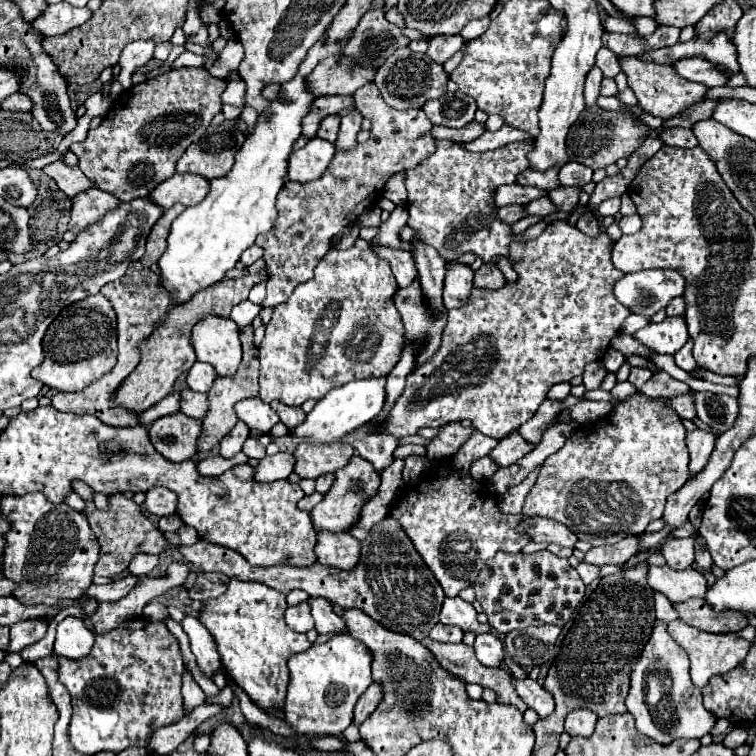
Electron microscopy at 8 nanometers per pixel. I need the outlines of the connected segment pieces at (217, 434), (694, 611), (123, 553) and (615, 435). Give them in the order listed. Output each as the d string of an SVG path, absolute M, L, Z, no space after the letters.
M246 326L246 328L240 330L240 342L242 342L244 358L242 358L242 364L240 364L238 372L234 376L216 378L212 388L208 390L208 412L202 418L202 434L198 438L198 452L212 450L230 432L230 428L238 422L238 416L234 414L234 404L238 400L258 396L258 352L252 346L252 336L254 336L252 326Z
M692 598L688 602L676 604L676 610L680 620L704 632L740 632L748 626L748 618L744 614L714 614L714 610L710 610L702 598Z
M110 494L108 496L108 508L106 510L94 510L92 514L84 512L94 536L100 544L100 560L96 564L96 576L110 576L114 578L122 570L128 568L132 556L138 552L142 554L162 554L168 548L168 540L164 534L144 516L142 508L124 494Z
M634 394L604 420L582 426L580 430L576 428L566 444L546 458L534 488L526 496L522 514L538 514L570 526L578 540L586 540L592 546L606 546L620 542L628 534L642 534L652 520L662 518L668 496L682 488L690 478L684 438L686 428L682 426L680 416L664 404L664 398L652 400Z

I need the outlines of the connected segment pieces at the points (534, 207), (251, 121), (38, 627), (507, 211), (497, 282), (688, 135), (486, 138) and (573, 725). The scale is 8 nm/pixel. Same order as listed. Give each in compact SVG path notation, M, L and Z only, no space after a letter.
M538 198L530 204L526 204L528 214L538 214L538 216L548 216L548 214L556 214L558 208L550 202L550 198Z
M245 106L243 108L241 113L241 118L247 124L247 130L245 132L246 135L249 135L254 129L257 117L258 117L258 113L256 112L256 110L254 110L254 108L249 106Z
M30 618L26 622L18 622L10 628L10 644L6 652L20 654L26 646L32 646L34 642L42 640L46 634L48 622L44 618Z
M502 206L502 208L498 208L498 216L502 222L514 224L526 216L526 210L524 210L524 206Z
M482 264L474 276L474 286L484 288L484 290L496 290L506 284L502 272L496 266L486 266Z
M670 128L666 132L662 132L662 142L666 146L678 146L678 148L694 148L698 146L698 140L694 138L692 130L688 128Z
M502 126L496 132L484 132L480 138L476 138L468 144L460 144L460 146L470 150L470 152L486 152L486 150L494 150L494 148L500 148L508 142L518 142L518 140L532 140L532 138L528 134L510 130L508 126Z
M574 710L566 716L566 734L570 736L590 736L594 732L594 726L598 722L598 716L590 710Z

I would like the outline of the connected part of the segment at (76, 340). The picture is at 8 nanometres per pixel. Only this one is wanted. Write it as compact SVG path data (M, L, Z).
M88 296L74 302L50 324L44 338L44 362L34 368L32 376L48 388L60 392L78 392L90 382L110 372L116 364L116 314L102 296Z

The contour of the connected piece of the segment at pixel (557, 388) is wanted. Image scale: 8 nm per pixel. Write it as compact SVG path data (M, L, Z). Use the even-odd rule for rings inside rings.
M568 382L555 384L548 391L547 398L555 400L564 400L570 394L570 390L571 384Z

